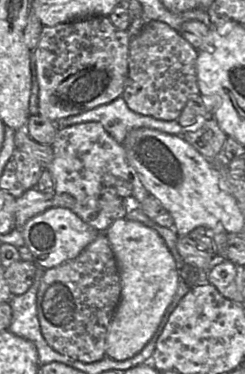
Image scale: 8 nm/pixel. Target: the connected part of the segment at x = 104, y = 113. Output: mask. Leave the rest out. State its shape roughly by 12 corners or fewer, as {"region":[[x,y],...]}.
{"region":[[122,96],[63,118],[67,127],[99,122],[121,145],[127,134],[146,127],[181,136],[177,120],[132,111]]}

